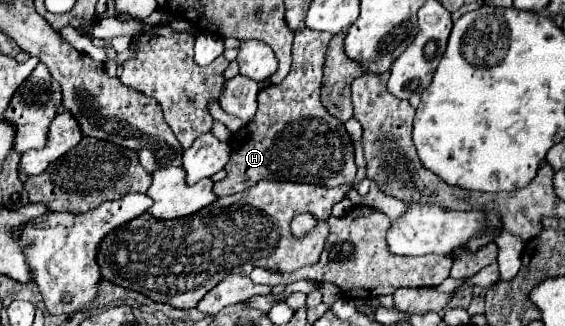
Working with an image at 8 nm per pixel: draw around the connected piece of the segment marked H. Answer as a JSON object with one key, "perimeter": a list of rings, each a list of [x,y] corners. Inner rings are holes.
{"perimeter":[[[295,31],[289,75],[281,83],[259,91],[259,111],[255,119],[229,139],[233,153],[227,163],[227,177],[215,183],[219,197],[245,191],[263,179],[321,187],[353,185],[357,175],[353,137],[321,103],[321,77],[329,39],[331,35],[323,31]]]}

